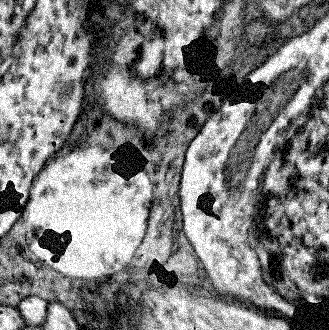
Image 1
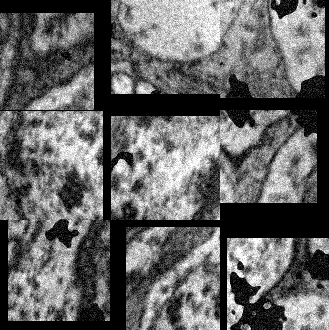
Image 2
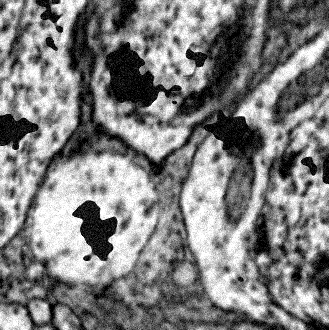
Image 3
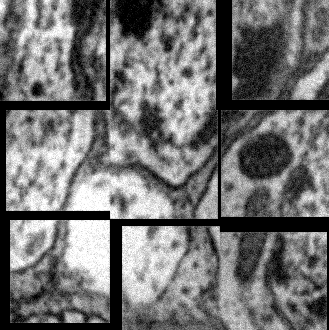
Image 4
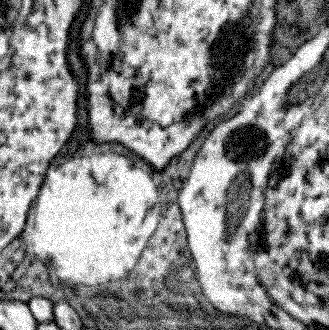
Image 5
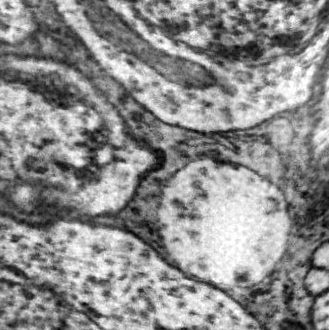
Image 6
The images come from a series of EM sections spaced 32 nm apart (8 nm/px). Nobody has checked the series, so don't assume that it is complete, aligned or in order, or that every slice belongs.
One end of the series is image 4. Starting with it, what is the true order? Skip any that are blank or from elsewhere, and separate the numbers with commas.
4, 5, 3, 2, 6, 1

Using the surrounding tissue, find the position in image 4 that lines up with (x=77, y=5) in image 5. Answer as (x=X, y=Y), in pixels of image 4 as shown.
(x=84, y=17)

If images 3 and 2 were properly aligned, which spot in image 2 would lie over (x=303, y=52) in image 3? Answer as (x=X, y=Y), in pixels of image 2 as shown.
(x=56, y=91)

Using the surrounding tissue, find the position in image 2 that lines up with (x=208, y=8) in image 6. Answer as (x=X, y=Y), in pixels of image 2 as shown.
(x=60, y=115)

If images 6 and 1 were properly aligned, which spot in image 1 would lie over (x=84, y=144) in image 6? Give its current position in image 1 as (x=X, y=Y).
(x=161, y=70)

